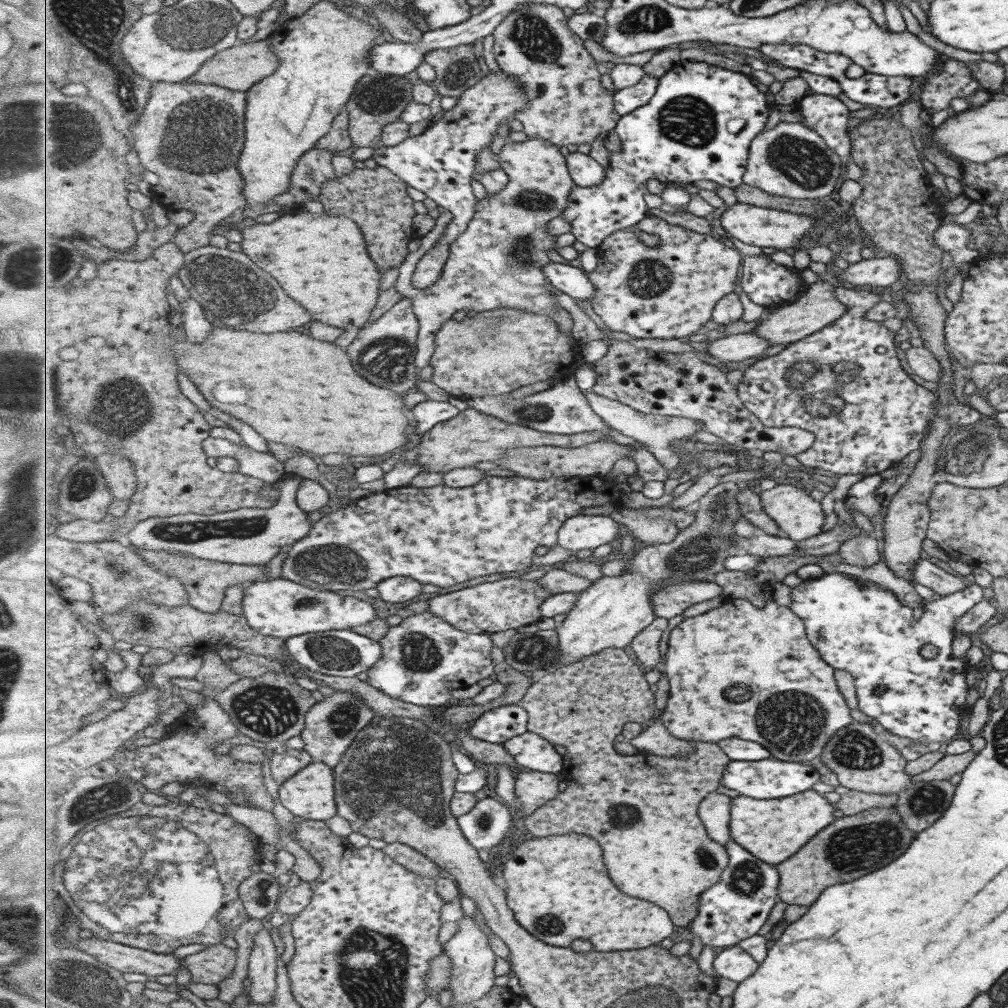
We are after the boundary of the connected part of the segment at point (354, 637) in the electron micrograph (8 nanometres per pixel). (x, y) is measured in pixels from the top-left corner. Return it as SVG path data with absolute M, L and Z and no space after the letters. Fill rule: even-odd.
M327 630L307 632L286 640L286 648L292 658L311 671L329 676L353 677L368 672L383 656L383 645L367 636L351 630Z

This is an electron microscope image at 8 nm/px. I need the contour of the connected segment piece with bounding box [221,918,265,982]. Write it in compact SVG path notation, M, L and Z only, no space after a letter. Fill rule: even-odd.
M249 918L243 926L235 928L235 932L231 934L232 938L237 942L235 970L221 982L233 978L233 976L239 976L241 980L245 980L248 977L249 957L254 947L254 936L264 927L264 923L263 920Z

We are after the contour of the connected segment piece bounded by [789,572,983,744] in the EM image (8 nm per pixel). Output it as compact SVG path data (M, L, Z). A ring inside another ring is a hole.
M827 573L819 578L809 579L804 581L801 585L797 585L791 589L790 593L791 604L789 607L795 611L803 619L805 623L806 635L810 639L811 645L819 651L822 655L823 661L830 664L839 670L847 671L852 679L855 686L855 695L857 697L858 710L864 715L875 719L881 727L891 734L898 735L900 737L907 737L912 739L914 742L919 743L931 743L937 741L938 743L945 743L945 741L952 739L953 735L956 733L962 733L958 727L958 718L963 712L963 707L966 705L966 667L967 664L962 660L962 658L955 658L951 654L951 642L952 642L952 632L951 627L955 625L955 619L963 615L966 610L969 610L971 606L975 606L981 598L983 598L983 592L981 587L977 586L975 583L968 584L963 590L954 592L953 594L948 594L945 596L938 597L938 599L928 599L921 602L922 614L919 619L913 619L911 617L912 610L909 606L903 606L899 602L898 598L895 598L894 594L888 592L888 590L883 590L879 584L873 584L873 582L868 582L865 580L853 580L847 576L843 576L841 573ZM925 644L931 644L937 647L937 655L934 658L924 658L919 654L919 648L925 646ZM877 685L885 685L887 690L881 695L872 694L873 688Z

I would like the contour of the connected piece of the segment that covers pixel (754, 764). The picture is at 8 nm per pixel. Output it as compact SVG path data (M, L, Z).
M766 759L759 761L735 760L727 765L723 775L723 786L736 790L739 795L759 800L793 797L803 793L817 780L817 772L810 764L789 762L779 759Z

